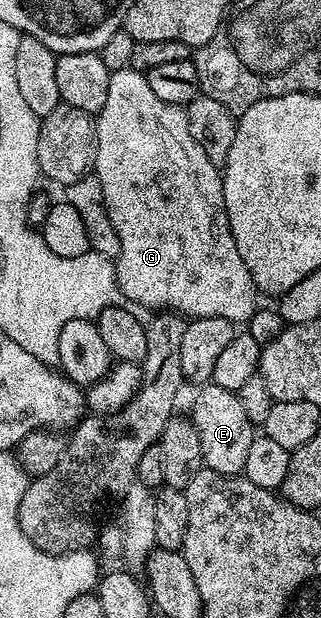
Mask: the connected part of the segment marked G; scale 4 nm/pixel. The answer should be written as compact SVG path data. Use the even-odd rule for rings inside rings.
M127 69L112 71L108 81L108 98L104 101L104 109L96 116L96 161L93 174L100 181L100 189L104 189L104 201L108 209L108 217L120 236L120 253L114 263L114 272L118 278L118 287L127 300L132 299L142 307L153 309L169 309L177 311L183 317L199 319L200 317L224 317L243 315L250 320L255 310L260 307L260 292L252 281L252 273L248 273L248 265L244 265L244 257L240 257L240 249L236 249L236 241L232 237L232 229L228 225L228 213L224 205L224 189L222 188L222 171L204 154L204 149L196 145L196 137L188 129L188 121L183 108L172 105L168 101L160 101L156 93L148 85L145 74L141 71Z

